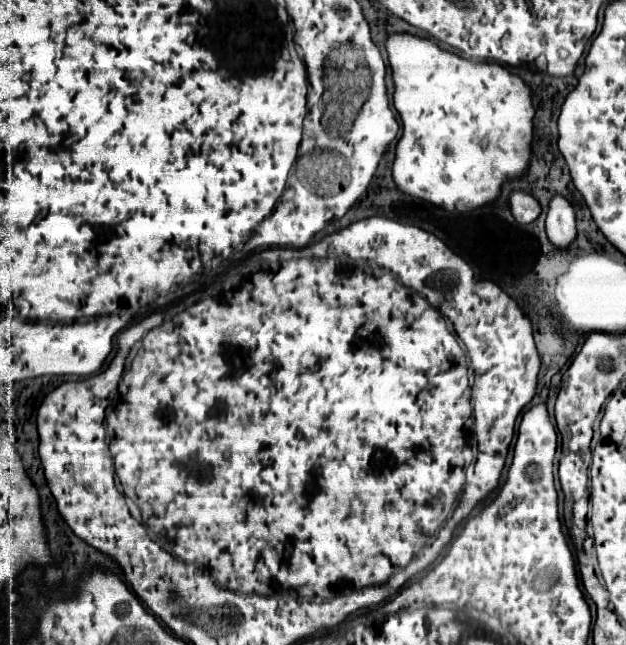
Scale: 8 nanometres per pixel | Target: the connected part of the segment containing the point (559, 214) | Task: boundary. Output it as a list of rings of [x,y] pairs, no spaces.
[[[555,196],[551,200],[545,226],[547,226],[547,238],[551,240],[553,246],[561,250],[567,250],[571,246],[571,242],[577,236],[577,228],[575,228],[575,212],[565,198]]]

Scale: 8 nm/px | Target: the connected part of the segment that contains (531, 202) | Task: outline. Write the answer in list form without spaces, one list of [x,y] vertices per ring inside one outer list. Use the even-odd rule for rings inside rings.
[[[513,192],[511,198],[509,198],[509,204],[511,204],[511,212],[513,212],[515,220],[521,226],[529,226],[541,216],[539,202],[525,192]]]

